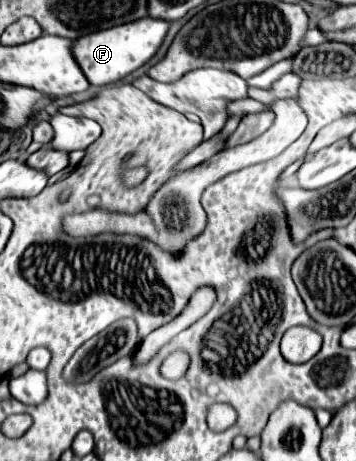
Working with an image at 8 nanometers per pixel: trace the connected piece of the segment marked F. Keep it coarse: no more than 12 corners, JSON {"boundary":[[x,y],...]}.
{"boundary":[[143,18],[75,40],[93,86],[123,80],[171,22]]}

